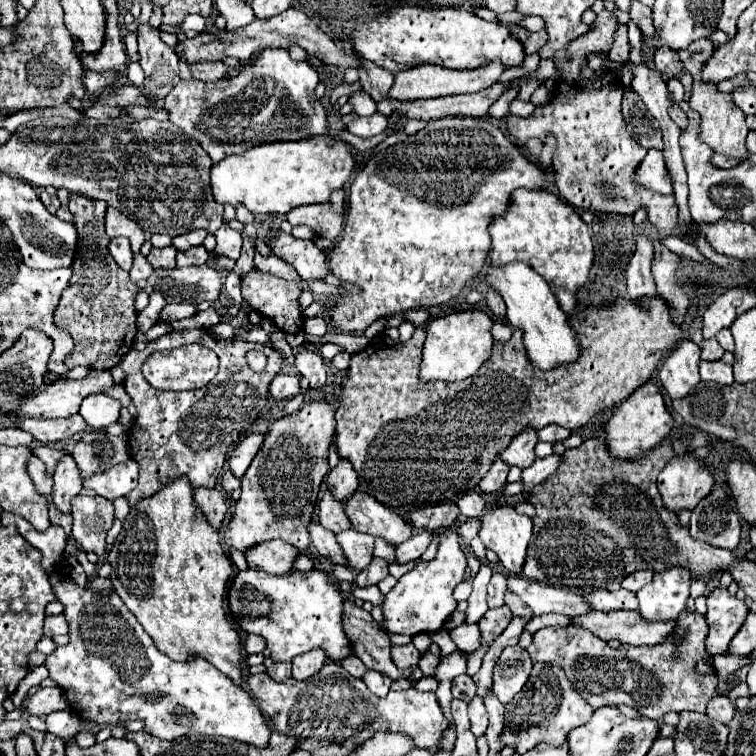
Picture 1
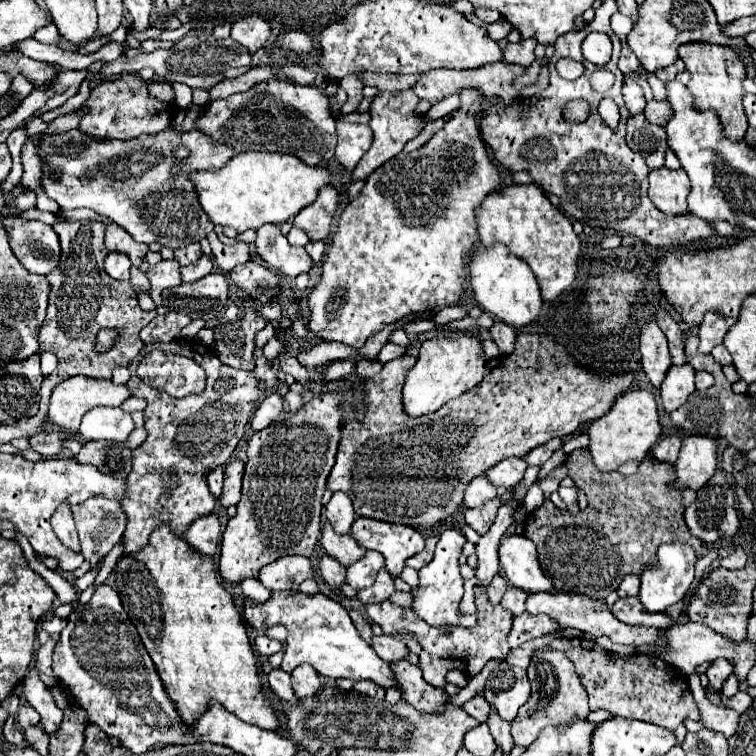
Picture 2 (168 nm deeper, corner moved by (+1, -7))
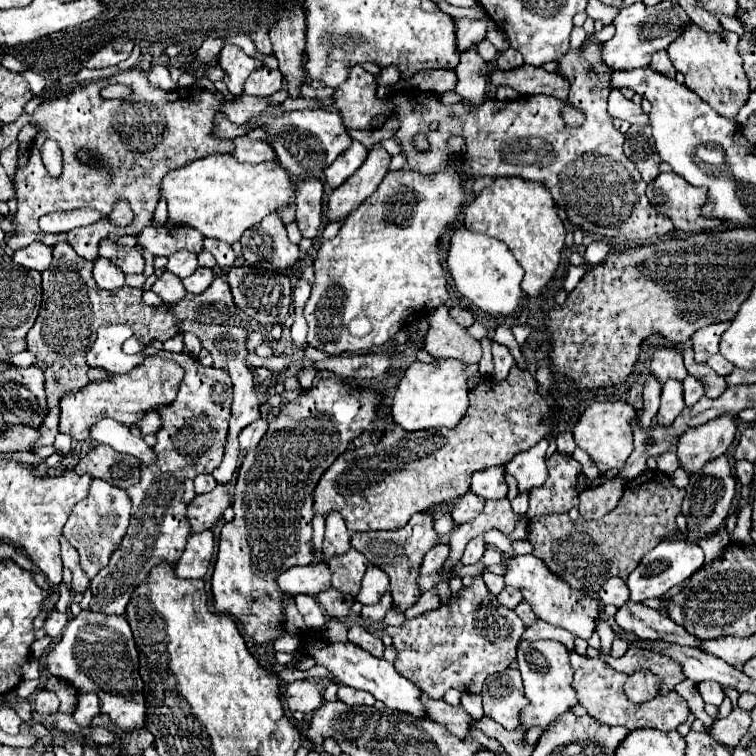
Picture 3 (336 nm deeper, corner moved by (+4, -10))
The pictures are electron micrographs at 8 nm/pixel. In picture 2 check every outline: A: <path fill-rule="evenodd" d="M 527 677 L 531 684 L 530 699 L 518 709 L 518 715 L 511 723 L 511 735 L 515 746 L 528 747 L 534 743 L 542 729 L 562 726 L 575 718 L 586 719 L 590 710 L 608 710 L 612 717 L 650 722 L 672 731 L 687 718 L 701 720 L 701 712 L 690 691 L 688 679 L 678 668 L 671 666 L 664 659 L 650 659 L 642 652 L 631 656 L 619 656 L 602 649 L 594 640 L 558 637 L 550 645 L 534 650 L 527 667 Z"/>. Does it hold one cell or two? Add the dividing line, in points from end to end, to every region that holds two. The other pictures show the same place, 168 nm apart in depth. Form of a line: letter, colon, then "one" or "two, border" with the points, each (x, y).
A: two, border (550, 644), (552, 648), (559, 649), (575, 667), (587, 694), (590, 709)

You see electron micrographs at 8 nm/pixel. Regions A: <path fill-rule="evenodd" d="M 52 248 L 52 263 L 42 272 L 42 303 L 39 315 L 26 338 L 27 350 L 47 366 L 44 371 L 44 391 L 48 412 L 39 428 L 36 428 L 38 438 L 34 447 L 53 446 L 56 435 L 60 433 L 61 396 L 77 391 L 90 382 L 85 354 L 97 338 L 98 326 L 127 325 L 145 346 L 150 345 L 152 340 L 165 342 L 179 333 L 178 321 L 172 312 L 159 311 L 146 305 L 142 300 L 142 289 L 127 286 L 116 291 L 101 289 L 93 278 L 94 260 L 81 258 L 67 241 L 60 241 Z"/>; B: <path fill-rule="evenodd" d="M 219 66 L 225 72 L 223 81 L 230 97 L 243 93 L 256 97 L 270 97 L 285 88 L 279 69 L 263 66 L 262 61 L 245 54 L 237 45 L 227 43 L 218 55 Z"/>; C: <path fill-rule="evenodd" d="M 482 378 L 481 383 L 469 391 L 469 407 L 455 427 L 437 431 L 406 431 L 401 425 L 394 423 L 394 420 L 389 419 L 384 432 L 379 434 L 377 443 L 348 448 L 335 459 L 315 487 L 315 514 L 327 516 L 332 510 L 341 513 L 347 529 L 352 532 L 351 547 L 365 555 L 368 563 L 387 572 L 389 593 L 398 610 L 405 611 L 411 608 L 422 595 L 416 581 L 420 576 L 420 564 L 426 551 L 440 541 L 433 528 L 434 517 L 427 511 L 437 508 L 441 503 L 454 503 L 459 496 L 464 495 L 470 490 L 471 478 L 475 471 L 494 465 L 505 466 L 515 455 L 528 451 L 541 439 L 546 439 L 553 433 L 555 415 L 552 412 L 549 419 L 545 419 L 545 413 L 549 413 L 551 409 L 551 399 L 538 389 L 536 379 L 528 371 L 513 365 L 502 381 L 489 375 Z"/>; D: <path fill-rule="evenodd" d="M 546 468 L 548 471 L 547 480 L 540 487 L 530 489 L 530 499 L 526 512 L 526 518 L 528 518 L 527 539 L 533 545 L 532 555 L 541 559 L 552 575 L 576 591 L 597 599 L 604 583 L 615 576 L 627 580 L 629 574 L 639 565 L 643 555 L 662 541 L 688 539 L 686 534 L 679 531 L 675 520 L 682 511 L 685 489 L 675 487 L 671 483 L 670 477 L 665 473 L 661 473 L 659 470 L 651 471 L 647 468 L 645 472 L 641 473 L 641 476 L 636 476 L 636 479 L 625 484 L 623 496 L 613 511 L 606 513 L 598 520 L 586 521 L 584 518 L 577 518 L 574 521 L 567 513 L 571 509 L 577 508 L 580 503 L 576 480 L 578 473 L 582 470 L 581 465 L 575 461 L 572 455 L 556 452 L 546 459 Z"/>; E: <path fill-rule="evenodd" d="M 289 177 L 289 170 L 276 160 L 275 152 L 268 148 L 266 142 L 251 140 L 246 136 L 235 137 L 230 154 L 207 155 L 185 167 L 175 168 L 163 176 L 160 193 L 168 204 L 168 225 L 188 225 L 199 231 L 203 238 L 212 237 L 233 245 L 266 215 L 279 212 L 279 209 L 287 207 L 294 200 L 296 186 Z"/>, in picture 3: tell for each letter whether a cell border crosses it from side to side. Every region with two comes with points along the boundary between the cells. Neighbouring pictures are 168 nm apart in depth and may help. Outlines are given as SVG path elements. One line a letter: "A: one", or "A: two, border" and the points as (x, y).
A: one
B: two, border (262, 66), (255, 68), (248, 75), (242, 85), (244, 92)
C: two, border (426, 512), (416, 512), (404, 525), (397, 529), (352, 532)
D: two, border (566, 514), (547, 513), (528, 520)
E: two, border (229, 154), (239, 161), (252, 163), (271, 159), (275, 160)

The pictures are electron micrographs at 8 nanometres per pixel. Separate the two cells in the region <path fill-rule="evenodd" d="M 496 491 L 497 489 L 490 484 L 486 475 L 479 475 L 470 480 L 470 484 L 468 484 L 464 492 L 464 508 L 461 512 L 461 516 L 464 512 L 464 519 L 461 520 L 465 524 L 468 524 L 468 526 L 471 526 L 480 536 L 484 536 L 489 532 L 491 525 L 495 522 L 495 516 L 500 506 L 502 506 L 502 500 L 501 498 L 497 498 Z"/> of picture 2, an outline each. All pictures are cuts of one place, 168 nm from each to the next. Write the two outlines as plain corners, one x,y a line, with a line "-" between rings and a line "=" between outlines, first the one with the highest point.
486,475
475,476
464,492
463,505
468,508
478,508
497,497
497,489
490,484
=
496,497
478,508
464,507
461,512
461,516
464,512
464,519
461,520
471,526
480,536
484,536
494,524
500,506
502,506
502,500

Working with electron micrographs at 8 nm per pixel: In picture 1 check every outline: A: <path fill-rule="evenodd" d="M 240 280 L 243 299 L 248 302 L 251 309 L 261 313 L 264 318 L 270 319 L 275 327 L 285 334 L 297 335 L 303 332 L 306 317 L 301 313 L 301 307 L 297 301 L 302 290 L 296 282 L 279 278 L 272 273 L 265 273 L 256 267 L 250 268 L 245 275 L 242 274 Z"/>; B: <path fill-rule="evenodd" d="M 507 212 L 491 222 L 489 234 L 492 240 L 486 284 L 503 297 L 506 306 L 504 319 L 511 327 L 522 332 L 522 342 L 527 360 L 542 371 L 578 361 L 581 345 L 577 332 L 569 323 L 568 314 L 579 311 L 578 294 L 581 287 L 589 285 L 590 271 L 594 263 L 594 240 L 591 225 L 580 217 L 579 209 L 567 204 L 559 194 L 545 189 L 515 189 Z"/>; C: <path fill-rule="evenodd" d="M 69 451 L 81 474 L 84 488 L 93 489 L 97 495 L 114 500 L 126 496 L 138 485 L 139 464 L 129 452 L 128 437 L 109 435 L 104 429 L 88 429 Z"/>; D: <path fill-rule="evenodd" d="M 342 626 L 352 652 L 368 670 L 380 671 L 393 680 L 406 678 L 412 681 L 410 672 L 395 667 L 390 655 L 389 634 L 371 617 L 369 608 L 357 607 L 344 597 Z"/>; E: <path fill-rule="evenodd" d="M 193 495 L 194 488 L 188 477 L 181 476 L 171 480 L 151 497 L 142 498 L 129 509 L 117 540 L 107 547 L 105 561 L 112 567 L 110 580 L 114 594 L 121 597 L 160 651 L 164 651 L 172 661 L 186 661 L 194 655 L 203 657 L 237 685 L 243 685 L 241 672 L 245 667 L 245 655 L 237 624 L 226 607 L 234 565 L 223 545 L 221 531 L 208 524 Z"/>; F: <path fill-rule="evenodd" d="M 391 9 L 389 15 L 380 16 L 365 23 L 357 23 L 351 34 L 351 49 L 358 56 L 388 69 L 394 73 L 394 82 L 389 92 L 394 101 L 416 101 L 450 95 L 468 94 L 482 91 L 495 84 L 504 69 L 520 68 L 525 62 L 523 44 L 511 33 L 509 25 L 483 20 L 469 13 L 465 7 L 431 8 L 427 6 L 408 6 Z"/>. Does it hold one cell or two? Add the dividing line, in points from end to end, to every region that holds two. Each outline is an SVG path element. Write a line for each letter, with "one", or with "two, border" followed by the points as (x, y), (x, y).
A: one
B: two, border (489, 267), (499, 267), (516, 261), (526, 263), (544, 279), (559, 306), (567, 314)
C: two, border (131, 458), (107, 469), (83, 479)
D: one
E: one
F: two, border (506, 67), (497, 59), (473, 69), (452, 69), (424, 63), (394, 74)

